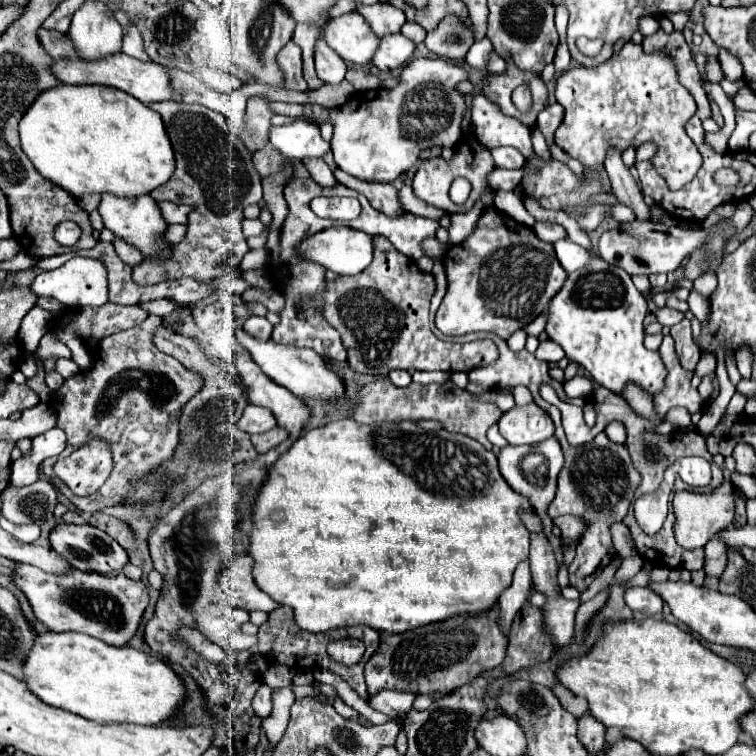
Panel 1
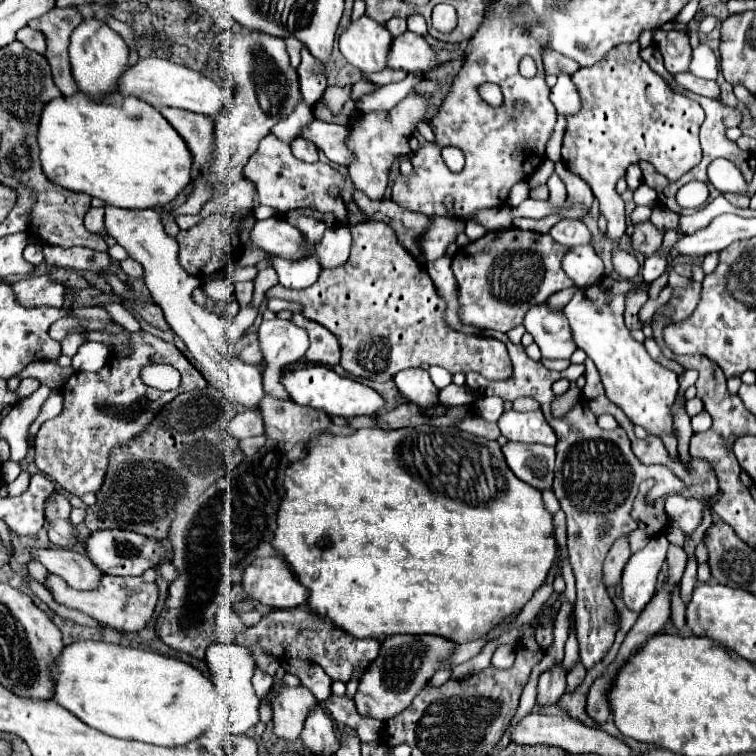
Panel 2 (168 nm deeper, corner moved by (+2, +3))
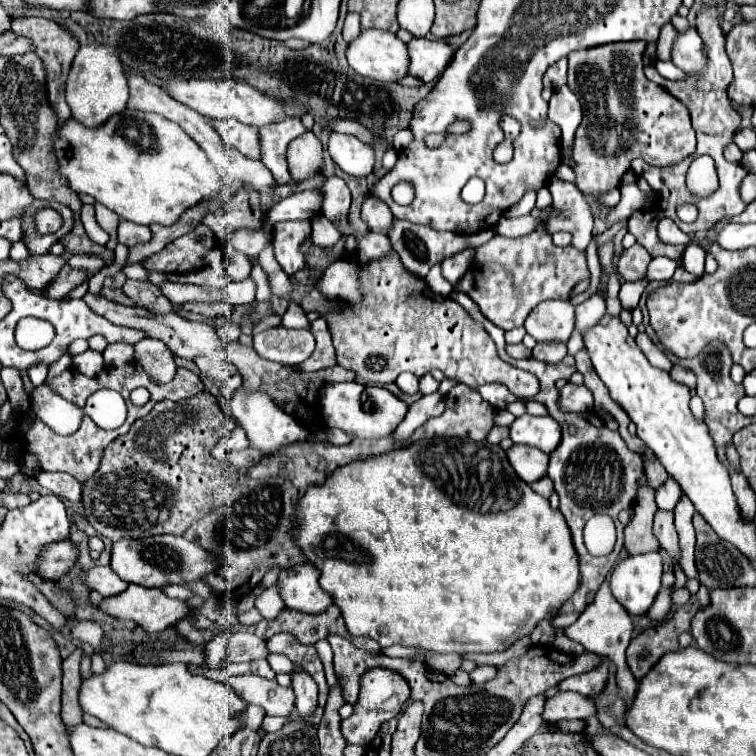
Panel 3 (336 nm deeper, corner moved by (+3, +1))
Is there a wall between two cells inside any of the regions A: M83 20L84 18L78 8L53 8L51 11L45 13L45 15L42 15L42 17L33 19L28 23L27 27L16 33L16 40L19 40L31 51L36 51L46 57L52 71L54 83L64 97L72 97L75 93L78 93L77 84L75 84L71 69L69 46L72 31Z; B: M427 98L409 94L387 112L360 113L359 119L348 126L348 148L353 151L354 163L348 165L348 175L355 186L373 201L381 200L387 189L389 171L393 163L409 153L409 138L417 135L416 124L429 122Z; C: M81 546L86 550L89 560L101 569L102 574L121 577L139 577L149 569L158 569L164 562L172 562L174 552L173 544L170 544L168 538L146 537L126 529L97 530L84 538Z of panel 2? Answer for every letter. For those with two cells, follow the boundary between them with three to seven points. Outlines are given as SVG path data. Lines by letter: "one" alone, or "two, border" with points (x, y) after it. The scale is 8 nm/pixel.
A: two, border (27, 26), (35, 28), (43, 35), (46, 42), (44, 54)
B: one
C: one

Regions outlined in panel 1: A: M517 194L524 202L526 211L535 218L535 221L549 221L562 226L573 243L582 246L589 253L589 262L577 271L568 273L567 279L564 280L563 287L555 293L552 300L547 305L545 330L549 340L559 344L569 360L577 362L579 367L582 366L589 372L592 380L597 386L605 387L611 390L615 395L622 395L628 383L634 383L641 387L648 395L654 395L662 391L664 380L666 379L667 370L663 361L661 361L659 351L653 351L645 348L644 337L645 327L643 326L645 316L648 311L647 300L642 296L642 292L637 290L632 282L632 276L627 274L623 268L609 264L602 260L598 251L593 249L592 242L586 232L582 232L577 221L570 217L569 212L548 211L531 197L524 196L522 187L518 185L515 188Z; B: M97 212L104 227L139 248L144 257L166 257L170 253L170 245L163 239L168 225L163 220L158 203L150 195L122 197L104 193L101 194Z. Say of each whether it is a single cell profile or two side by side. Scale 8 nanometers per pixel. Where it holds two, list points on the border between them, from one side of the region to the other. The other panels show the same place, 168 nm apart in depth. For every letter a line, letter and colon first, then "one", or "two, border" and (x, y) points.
A: one
B: one

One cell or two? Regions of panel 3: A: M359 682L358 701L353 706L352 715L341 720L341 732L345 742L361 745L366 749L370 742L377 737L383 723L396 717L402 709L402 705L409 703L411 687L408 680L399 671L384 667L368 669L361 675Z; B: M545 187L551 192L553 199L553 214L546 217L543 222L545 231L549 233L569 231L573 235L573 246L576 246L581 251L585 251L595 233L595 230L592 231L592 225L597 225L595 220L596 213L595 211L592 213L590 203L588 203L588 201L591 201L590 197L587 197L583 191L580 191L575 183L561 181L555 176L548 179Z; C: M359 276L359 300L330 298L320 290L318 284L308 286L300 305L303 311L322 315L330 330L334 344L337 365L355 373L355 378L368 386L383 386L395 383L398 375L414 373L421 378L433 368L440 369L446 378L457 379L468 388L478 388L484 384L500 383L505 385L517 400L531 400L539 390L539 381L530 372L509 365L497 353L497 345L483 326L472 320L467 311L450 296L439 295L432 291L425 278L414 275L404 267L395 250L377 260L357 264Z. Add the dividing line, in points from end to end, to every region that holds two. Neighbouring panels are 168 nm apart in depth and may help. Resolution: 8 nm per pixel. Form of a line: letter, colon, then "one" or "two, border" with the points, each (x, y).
A: one
B: one
C: one

